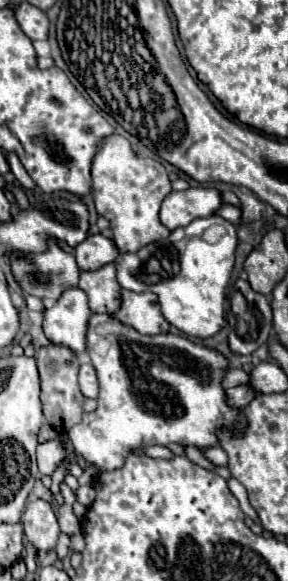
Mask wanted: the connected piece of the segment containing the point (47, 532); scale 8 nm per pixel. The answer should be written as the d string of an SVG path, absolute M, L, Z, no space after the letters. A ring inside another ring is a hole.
M40 498L32 500L26 506L26 512L22 516L22 524L24 524L26 540L38 552L50 552L56 548L60 528L58 528L56 514L48 502L44 502Z

